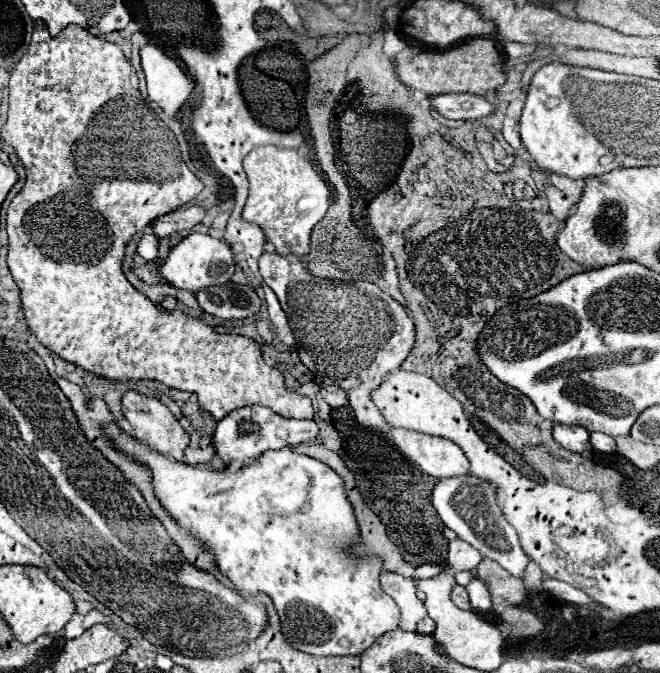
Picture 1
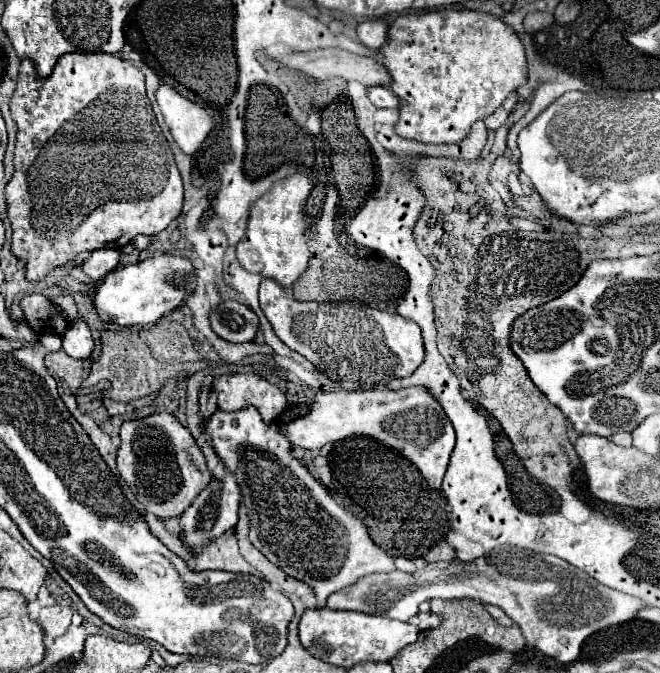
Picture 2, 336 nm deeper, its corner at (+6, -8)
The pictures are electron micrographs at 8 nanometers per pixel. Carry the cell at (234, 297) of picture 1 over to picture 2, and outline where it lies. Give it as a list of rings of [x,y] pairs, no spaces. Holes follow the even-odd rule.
[[[222,300],[210,310],[212,330],[226,342],[252,342],[258,330],[258,316],[244,304]]]

